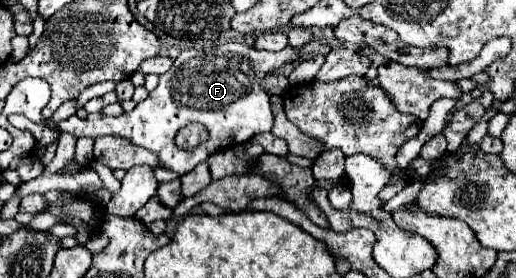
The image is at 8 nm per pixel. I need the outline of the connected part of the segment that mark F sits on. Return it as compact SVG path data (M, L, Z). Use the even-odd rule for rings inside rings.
M236 41L212 47L208 51L188 49L178 55L168 73L160 75L158 87L142 103L138 103L134 111L122 113L118 117L88 113L86 119L80 119L78 115L72 115L66 121L56 123L54 129L58 129L60 133L70 133L76 139L96 139L104 135L122 137L136 147L152 151L158 157L162 169L186 175L208 155L226 149L228 145L242 145L254 135L272 129L274 119L270 109L270 95L260 87L260 81L268 73L294 63L302 53L302 47L284 47L278 53L258 51L254 47L248 47L244 51L244 43ZM190 123L204 125L208 129L208 141L200 143L194 149L180 149L174 143L174 137L182 127Z

